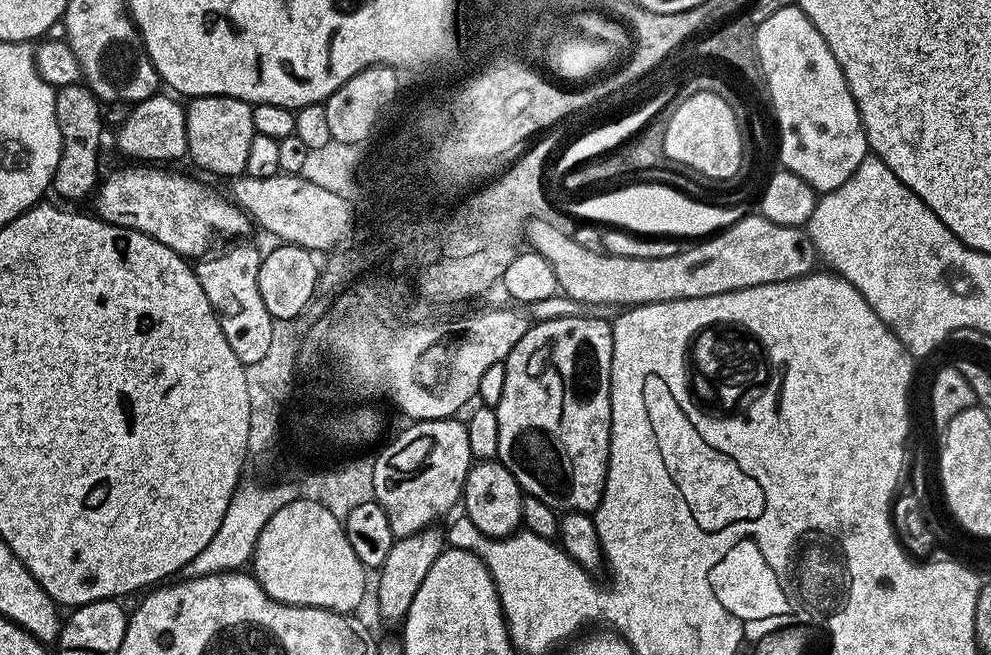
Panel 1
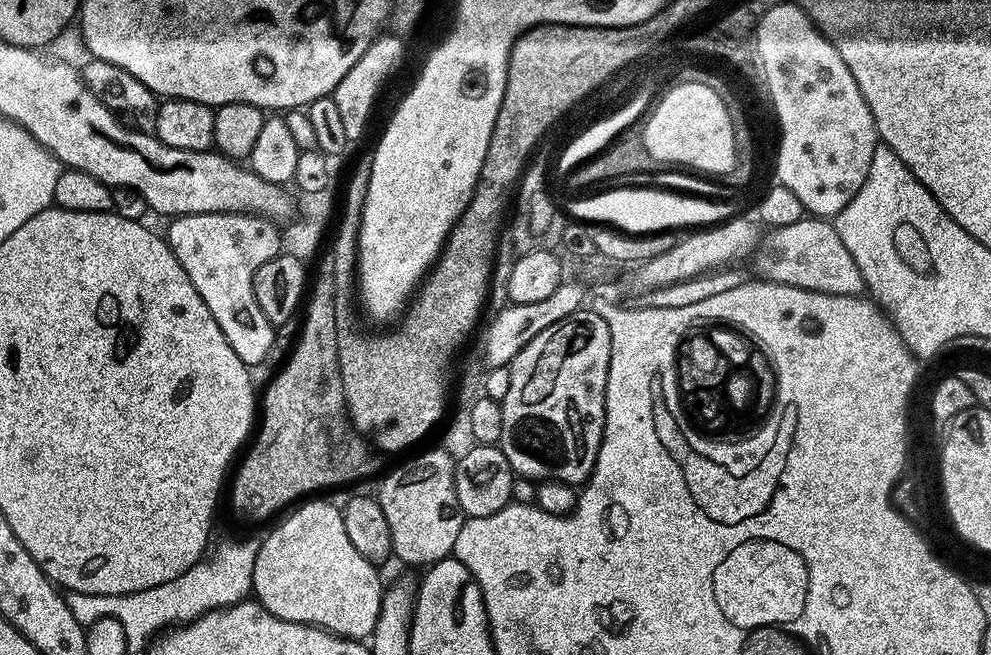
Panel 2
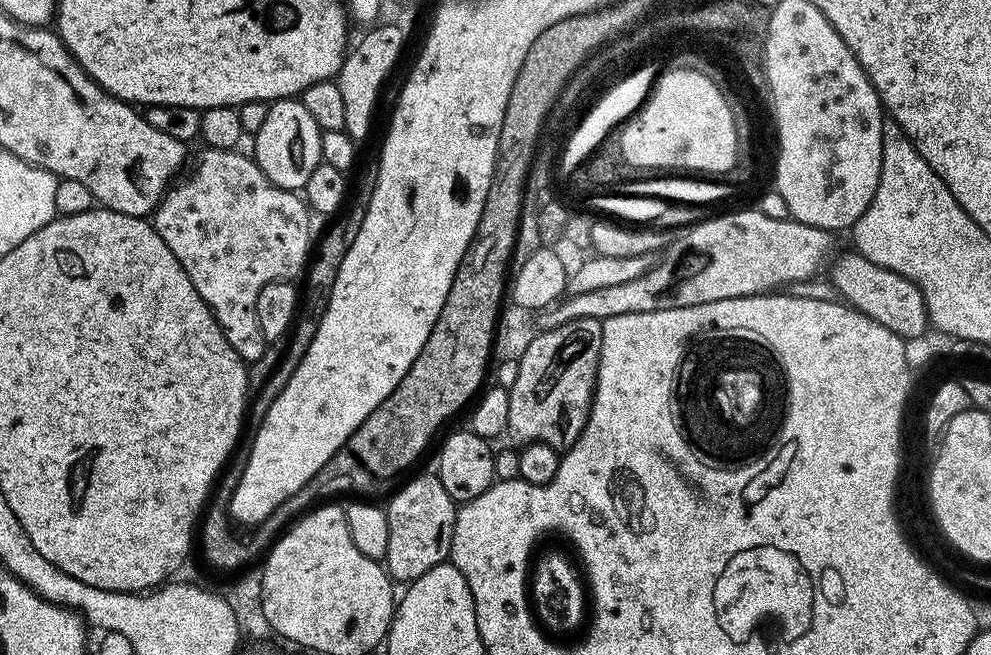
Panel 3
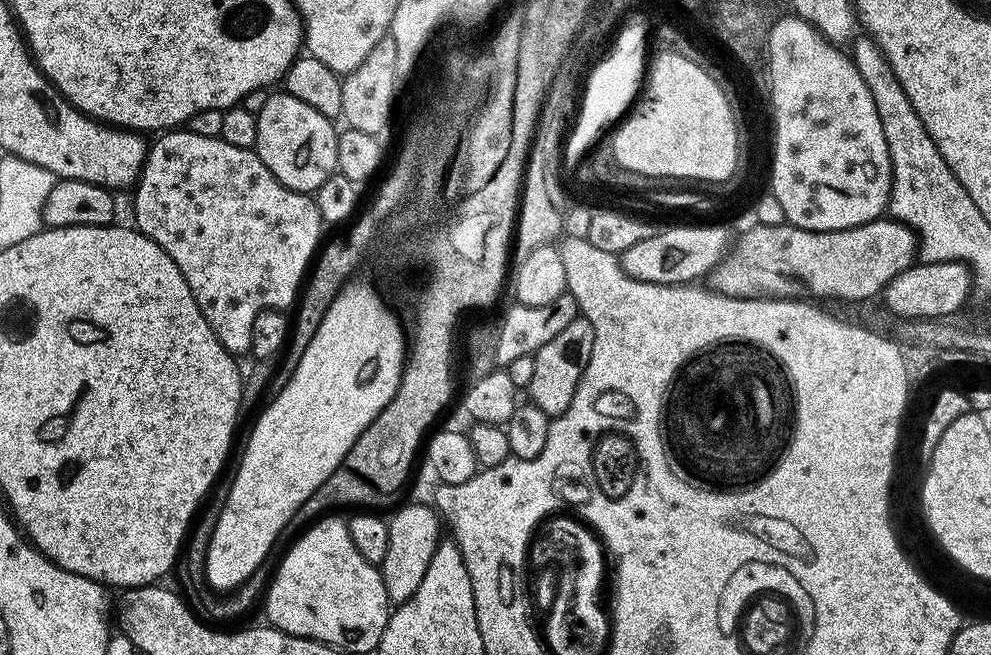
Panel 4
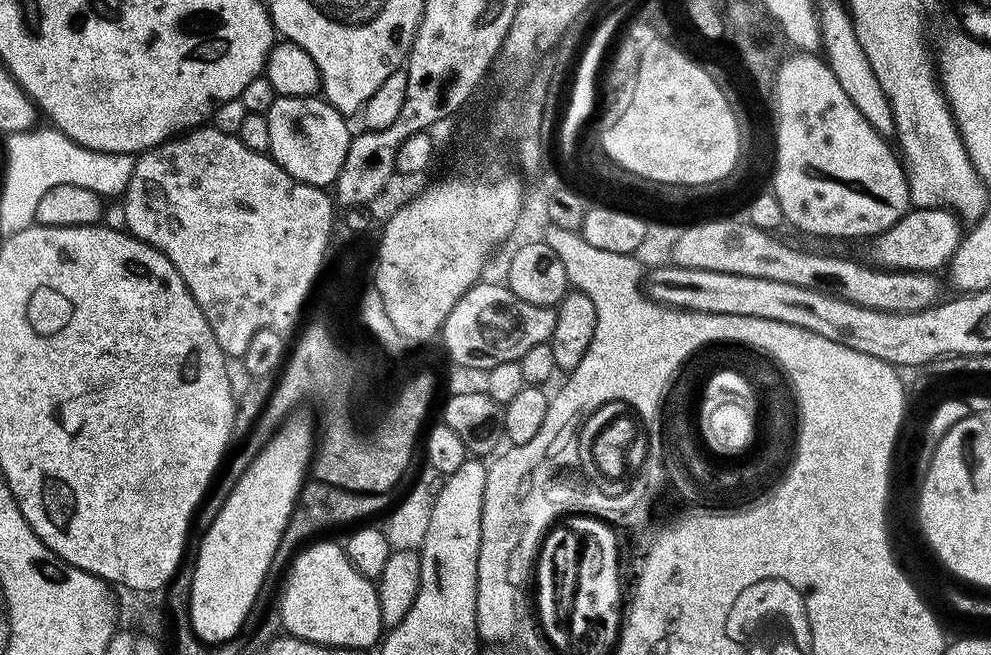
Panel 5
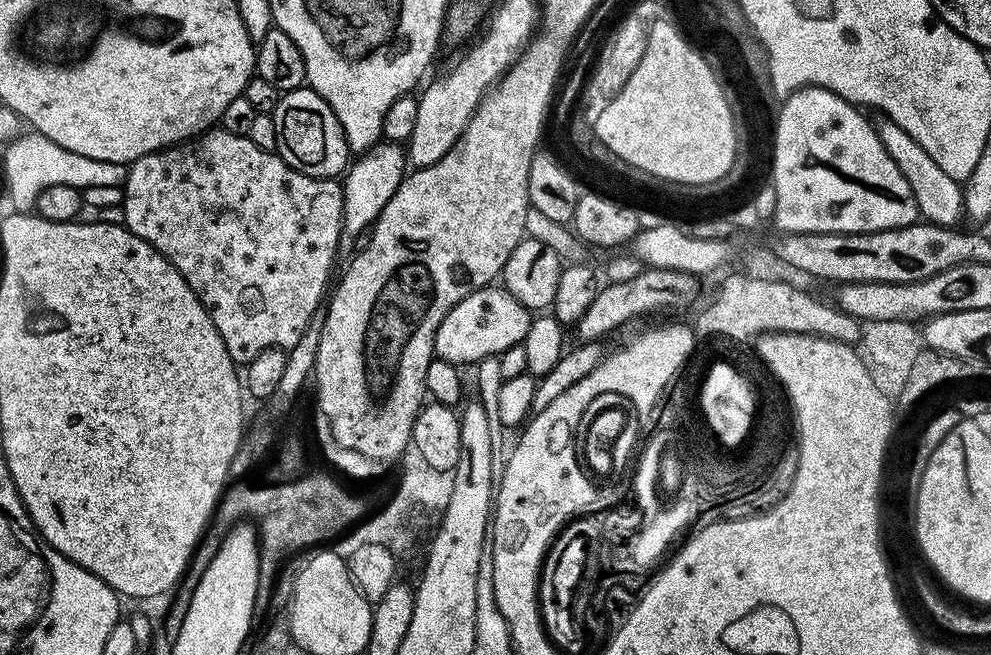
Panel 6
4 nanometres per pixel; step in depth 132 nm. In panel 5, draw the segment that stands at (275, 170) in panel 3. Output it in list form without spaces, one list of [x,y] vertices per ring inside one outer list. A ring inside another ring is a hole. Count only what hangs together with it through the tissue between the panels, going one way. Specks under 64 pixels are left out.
[[[315,96],[275,97],[266,113],[269,153],[295,180],[326,188],[335,183],[352,139],[345,115]]]

